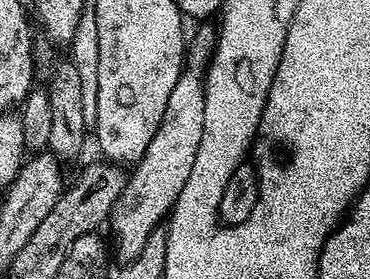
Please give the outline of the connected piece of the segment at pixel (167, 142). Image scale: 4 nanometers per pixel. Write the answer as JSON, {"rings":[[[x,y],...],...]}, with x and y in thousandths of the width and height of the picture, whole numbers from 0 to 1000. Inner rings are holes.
{"rings":[[[543,86],[511,151],[500,201],[497,247],[478,287],[478,305],[459,326],[446,401],[435,419],[432,459],[403,509],[389,559],[362,591],[359,613],[343,634],[343,663],[332,670],[327,710],[316,710],[311,746],[300,760],[295,821],[311,842],[311,896],[305,903],[332,928],[332,939],[365,932],[392,896],[392,867],[414,839],[419,817],[443,799],[446,778],[473,731],[478,695],[500,667],[511,624],[522,609],[522,581],[532,570],[554,427],[554,276],[557,240],[568,226],[586,154],[584,97]]]}

